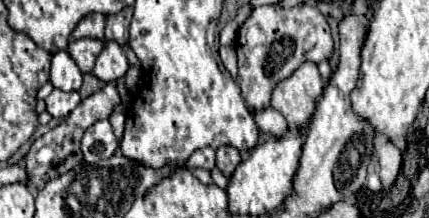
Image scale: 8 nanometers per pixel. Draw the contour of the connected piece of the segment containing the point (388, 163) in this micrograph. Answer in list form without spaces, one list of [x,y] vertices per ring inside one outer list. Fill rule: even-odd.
[[[383,143],[377,151],[379,155],[379,177],[381,177],[381,183],[383,183],[383,189],[389,189],[397,175],[399,175],[399,169],[401,169],[401,151],[391,143]]]

